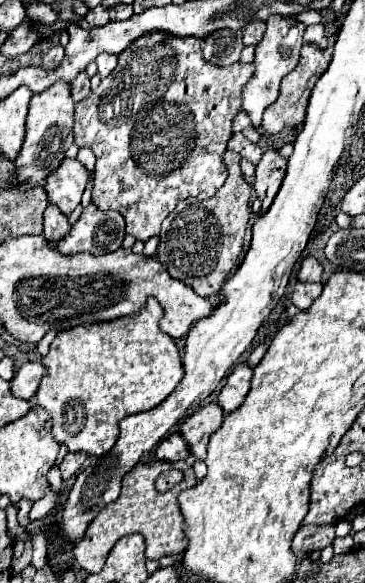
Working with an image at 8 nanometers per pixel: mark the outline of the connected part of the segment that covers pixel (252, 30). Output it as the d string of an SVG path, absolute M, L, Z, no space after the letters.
M253 20L251 24L247 24L243 28L243 44L245 46L257 46L263 40L263 34L265 34L265 22Z

